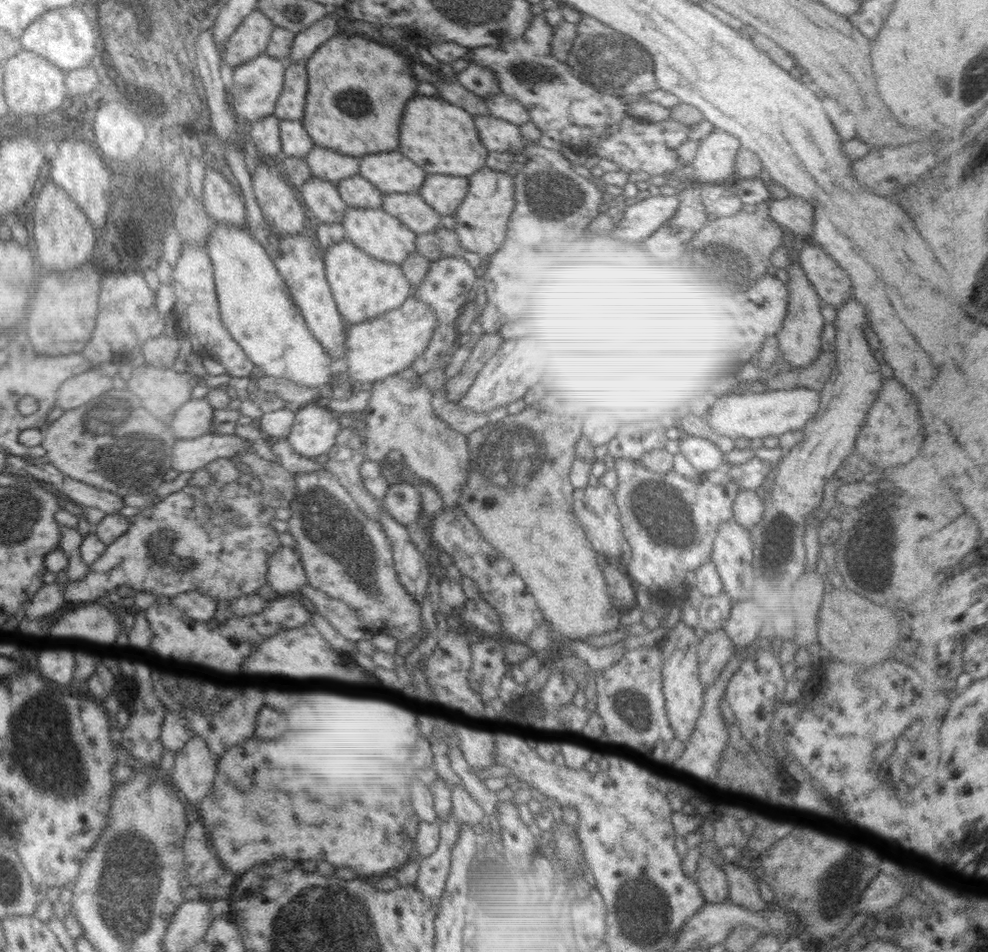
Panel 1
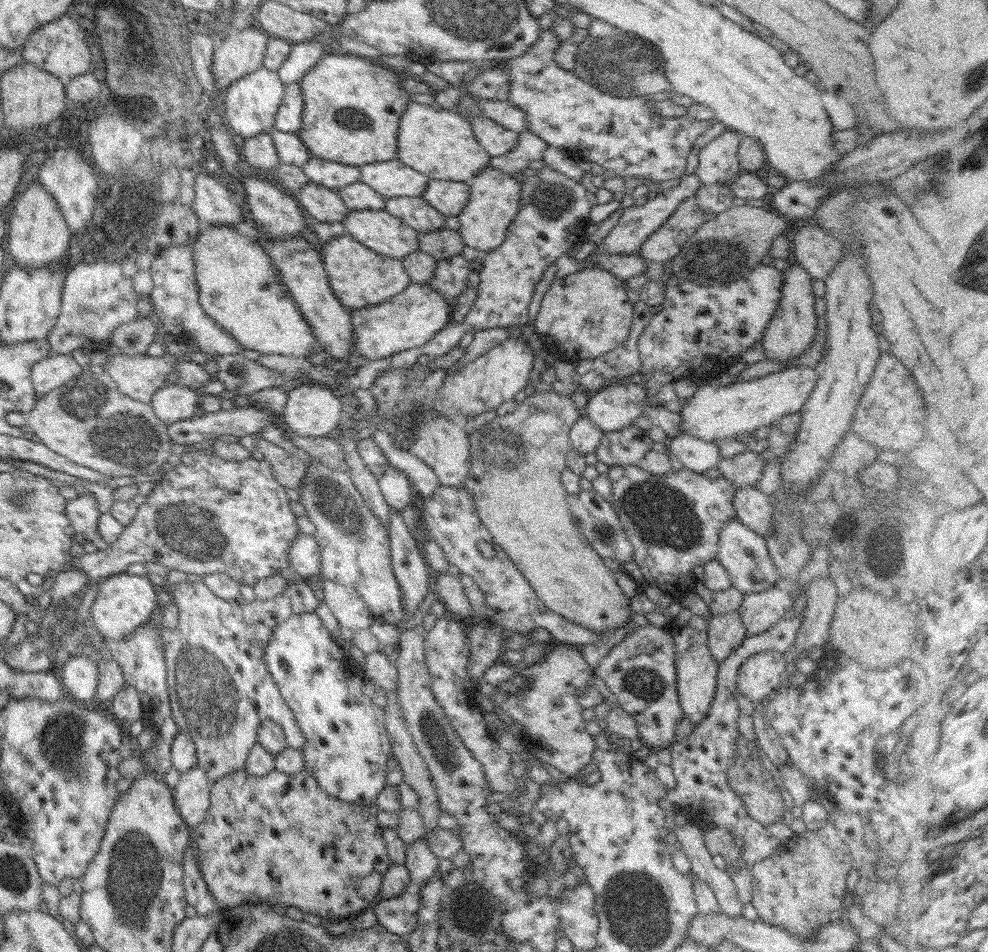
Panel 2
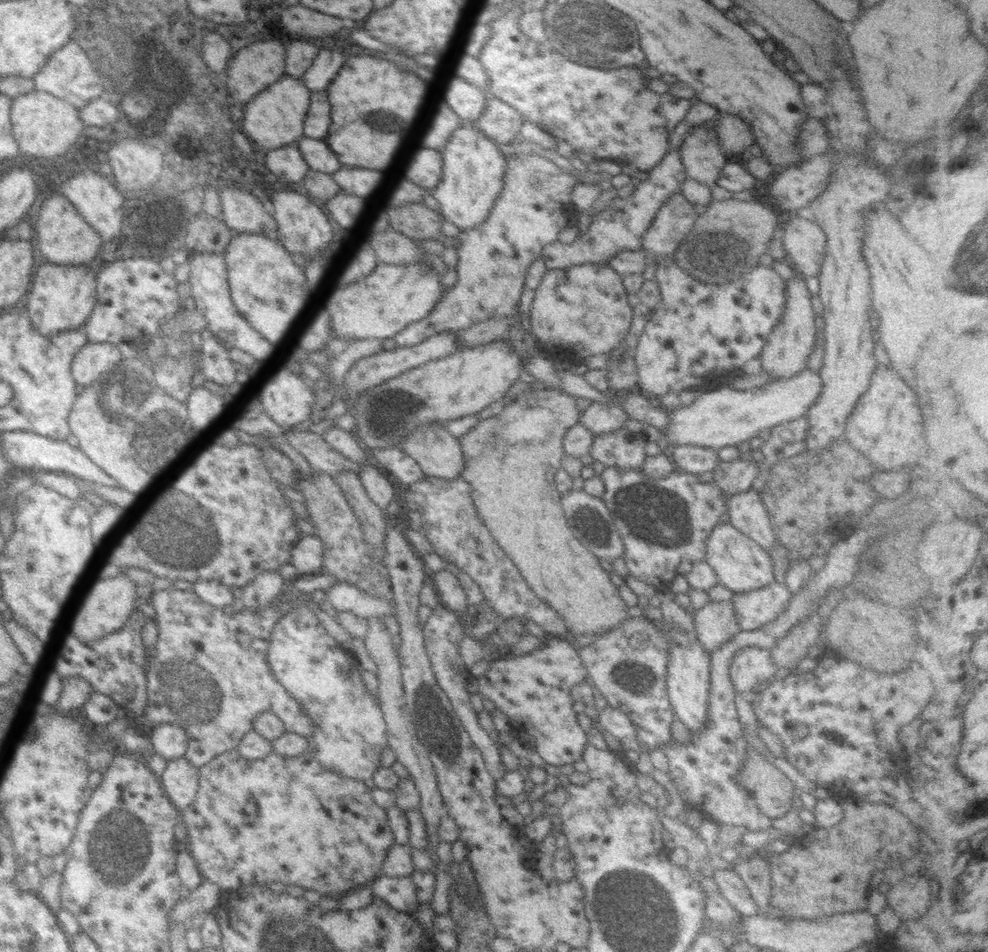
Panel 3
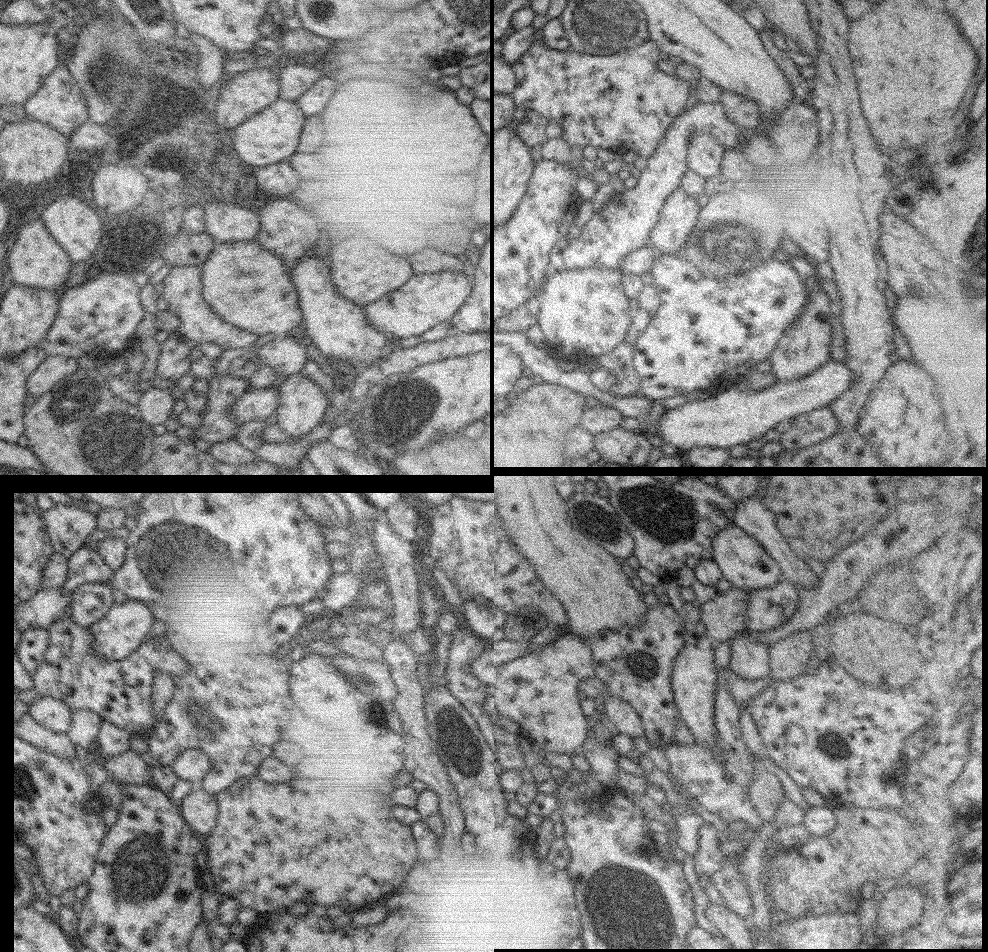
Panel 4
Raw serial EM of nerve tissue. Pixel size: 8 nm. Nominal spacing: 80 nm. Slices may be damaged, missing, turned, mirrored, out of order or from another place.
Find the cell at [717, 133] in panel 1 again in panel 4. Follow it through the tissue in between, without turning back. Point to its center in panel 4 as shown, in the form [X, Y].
[705, 155]

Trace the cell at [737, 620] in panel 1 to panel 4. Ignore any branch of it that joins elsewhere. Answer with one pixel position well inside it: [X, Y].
[767, 608]

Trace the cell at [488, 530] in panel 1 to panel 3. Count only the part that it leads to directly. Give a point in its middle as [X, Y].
[511, 460]

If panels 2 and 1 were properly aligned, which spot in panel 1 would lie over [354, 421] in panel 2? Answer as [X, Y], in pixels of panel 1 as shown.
[351, 444]

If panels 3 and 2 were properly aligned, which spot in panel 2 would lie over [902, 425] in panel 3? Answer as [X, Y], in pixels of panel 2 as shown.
[905, 418]

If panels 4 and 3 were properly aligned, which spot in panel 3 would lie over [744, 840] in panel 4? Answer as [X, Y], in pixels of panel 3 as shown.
[749, 840]

